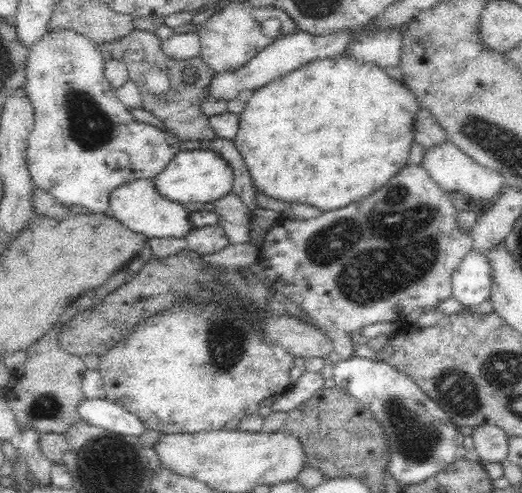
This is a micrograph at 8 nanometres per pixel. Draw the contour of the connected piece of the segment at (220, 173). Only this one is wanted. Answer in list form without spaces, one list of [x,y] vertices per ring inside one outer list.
[[[205,149],[179,150],[166,163],[166,167],[152,179],[156,193],[162,195],[162,198],[166,198],[166,200],[182,205],[184,203],[215,202],[231,192],[232,181],[234,181],[234,174],[226,160],[215,154],[214,151]]]

